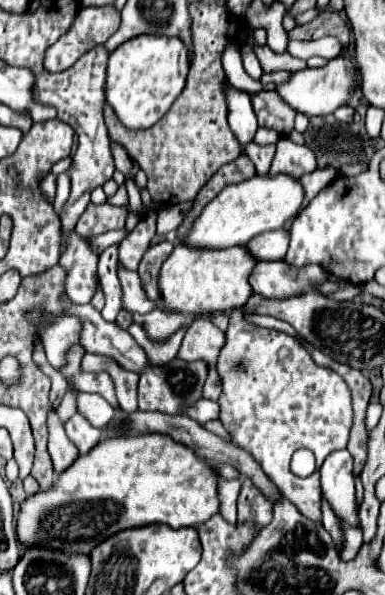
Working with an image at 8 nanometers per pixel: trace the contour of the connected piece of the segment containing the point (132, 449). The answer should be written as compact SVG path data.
M144 433L144 435L120 435L118 439L102 439L92 451L88 451L86 455L80 455L64 473L60 473L56 477L52 489L38 491L34 497L28 497L26 501L22 501L20 513L18 513L18 525L16 525L18 539L24 545L26 543L42 543L46 547L62 547L62 551L88 551L90 553L98 543L102 543L102 539L110 537L110 533L116 533L116 531L122 531L122 529L130 529L130 527L140 527L140 525L146 525L146 523L164 523L164 525L170 525L174 529L198 527L204 521L208 521L212 515L216 515L218 509L220 509L218 479L220 479L218 473L214 471L214 467L206 459L198 457L188 445L172 441L170 435L164 435L164 433Z

